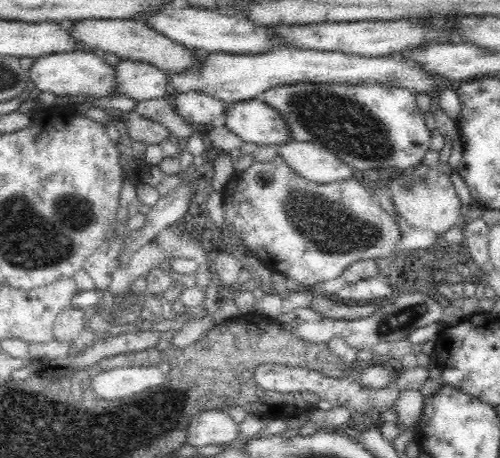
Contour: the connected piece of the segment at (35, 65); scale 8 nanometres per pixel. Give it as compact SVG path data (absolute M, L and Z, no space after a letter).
M89 51L57 52L47 56L37 56L27 71L29 85L41 92L52 92L55 96L115 96L111 91L115 80L115 69L106 64L101 55Z

